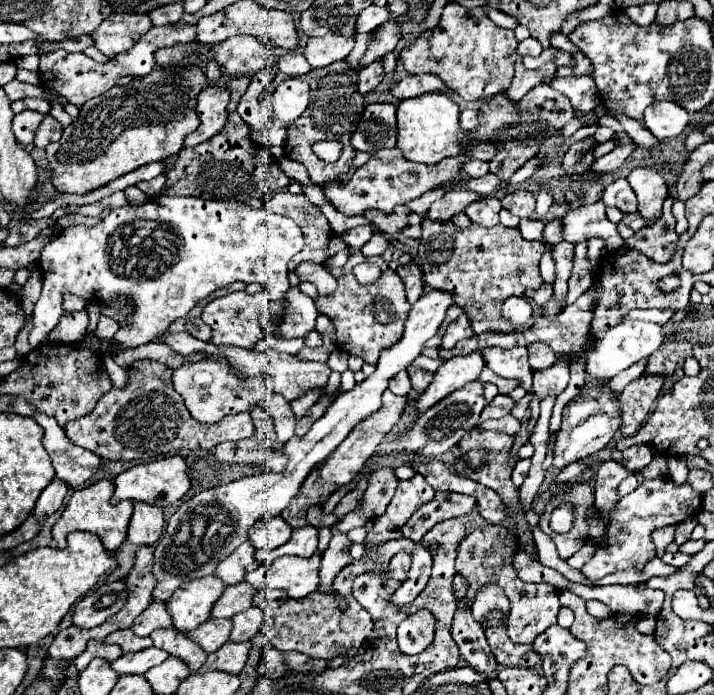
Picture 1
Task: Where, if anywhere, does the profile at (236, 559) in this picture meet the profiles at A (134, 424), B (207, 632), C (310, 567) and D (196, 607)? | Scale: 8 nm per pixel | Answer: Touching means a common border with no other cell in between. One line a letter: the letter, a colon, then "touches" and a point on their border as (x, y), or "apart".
A: apart
B: apart
C: touches (250, 571)
D: touches (220, 579)

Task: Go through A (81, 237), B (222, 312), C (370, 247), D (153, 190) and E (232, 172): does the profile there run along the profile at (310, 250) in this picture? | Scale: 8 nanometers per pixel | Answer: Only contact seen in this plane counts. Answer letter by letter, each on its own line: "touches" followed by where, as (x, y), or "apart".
A: touches (285, 217)
B: apart
C: apart
D: apart
E: touches (264, 198)

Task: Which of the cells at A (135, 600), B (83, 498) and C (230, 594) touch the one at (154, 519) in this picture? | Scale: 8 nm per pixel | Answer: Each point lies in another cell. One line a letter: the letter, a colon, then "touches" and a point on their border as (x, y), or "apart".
A: touches (146, 545)
B: touches (129, 520)
C: apart

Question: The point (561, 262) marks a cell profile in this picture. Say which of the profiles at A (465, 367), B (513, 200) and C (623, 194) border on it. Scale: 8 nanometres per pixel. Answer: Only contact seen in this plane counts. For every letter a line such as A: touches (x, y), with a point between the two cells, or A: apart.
A: apart
B: apart
C: apart

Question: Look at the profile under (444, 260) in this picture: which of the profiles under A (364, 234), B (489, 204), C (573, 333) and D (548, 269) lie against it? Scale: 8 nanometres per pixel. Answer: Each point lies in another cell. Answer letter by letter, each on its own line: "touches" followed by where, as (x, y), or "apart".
A: apart
B: touches (484, 225)
C: touches (496, 332)
D: touches (539, 263)

